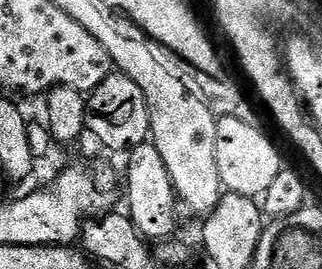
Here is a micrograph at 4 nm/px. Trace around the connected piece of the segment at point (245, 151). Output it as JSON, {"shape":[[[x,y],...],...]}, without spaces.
{"shape":[[[231,114],[221,115],[217,119],[214,159],[218,162],[218,178],[225,193],[249,198],[263,197],[282,169],[279,150],[261,128],[246,125]]]}

